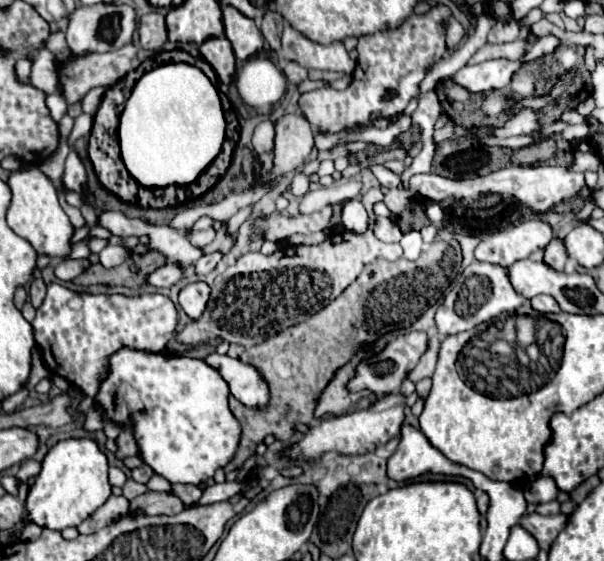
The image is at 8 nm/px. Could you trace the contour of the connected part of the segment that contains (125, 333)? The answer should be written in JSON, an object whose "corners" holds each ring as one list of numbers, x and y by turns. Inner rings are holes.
{"corners":[[51,283,31,325,45,367,67,379,83,395,95,397,101,381,109,375,109,357,117,353,117,349,129,347,147,353,167,353,177,323,179,315,175,303,161,293,145,293,139,297,89,295]]}

